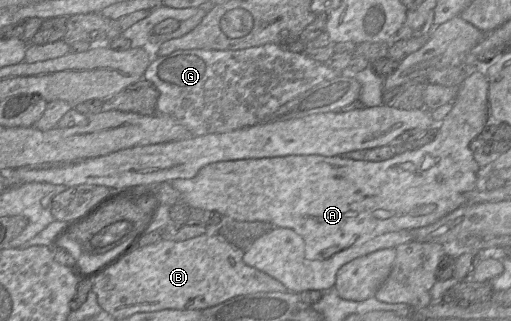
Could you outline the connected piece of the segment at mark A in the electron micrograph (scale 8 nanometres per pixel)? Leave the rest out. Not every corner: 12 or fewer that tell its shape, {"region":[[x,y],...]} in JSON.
{"region":[[472,69],[432,142],[379,161],[222,161],[193,208],[289,228],[309,259],[468,203],[489,81]]}

